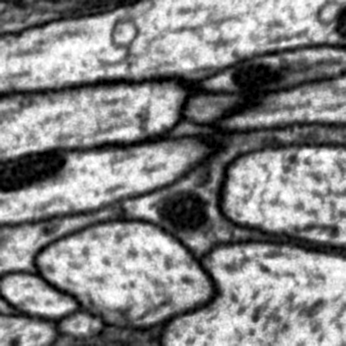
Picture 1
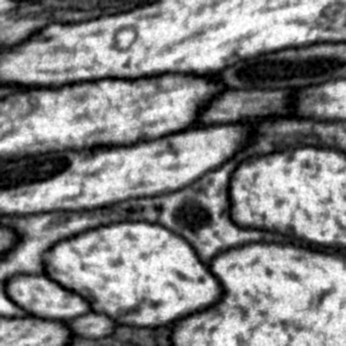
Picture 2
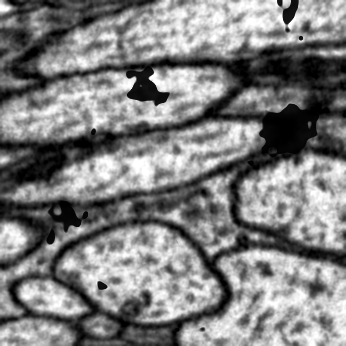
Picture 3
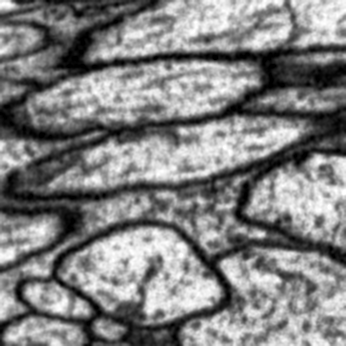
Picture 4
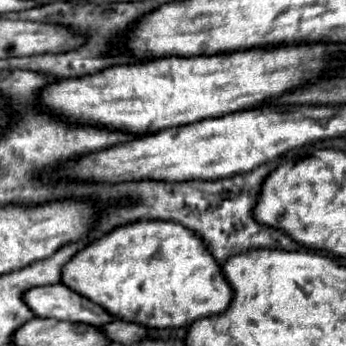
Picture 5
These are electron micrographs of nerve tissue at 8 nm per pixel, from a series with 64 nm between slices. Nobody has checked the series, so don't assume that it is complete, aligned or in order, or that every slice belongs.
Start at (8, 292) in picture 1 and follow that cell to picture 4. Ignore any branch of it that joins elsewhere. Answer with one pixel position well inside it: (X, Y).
(43, 297)

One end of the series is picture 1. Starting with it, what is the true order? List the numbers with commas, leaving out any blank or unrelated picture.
1, 2, 3, 4, 5

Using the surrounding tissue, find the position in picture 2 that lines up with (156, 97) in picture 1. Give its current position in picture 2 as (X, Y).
(155, 101)

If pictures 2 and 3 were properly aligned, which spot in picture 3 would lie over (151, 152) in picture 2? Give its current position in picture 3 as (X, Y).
(151, 147)

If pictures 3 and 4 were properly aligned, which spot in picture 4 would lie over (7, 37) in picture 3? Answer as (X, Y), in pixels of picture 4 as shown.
(9, 36)

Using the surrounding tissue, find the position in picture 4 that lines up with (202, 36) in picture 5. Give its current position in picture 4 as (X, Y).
(203, 30)

